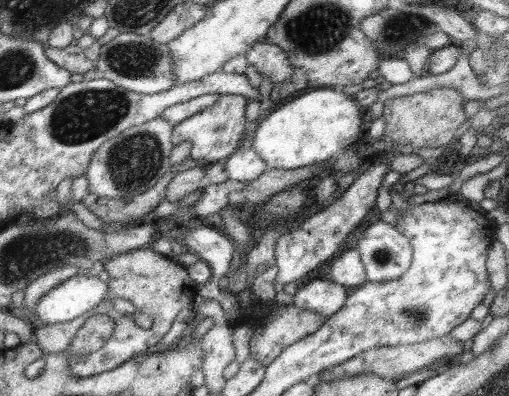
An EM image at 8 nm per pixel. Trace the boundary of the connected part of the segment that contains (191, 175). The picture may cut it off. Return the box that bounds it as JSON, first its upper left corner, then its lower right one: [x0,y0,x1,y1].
[164,160,211,202]

